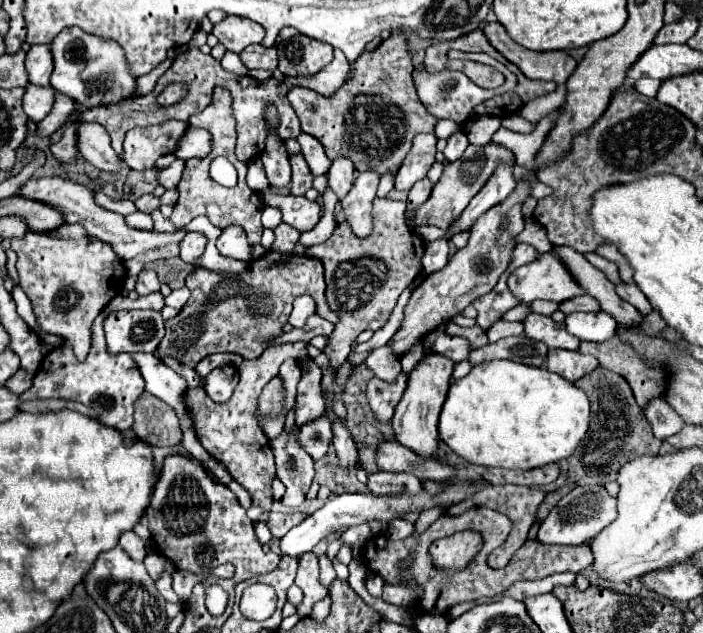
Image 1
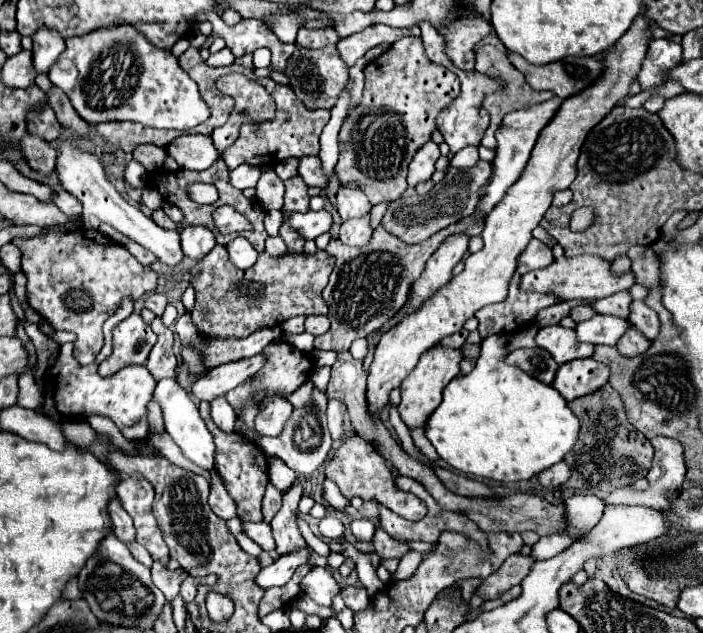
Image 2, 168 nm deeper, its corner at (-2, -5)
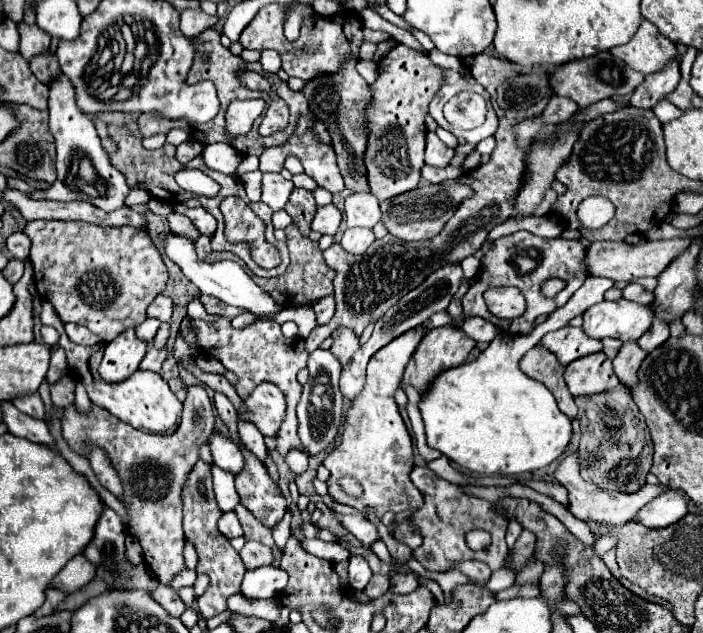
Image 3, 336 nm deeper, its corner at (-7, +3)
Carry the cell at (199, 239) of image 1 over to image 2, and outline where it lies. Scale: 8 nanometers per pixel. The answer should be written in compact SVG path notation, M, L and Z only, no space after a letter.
M190 224L182 230L180 236L182 236L182 250L192 260L200 260L216 246L216 238L206 226L192 226Z

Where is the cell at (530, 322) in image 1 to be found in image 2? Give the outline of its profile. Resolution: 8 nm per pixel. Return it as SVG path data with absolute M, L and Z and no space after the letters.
M544 326L536 334L536 344L552 354L558 364L566 364L576 358L590 358L594 354L592 344L582 344L574 336L574 330L564 326Z

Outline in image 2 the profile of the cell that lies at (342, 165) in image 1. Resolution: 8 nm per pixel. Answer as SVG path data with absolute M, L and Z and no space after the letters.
M342 186L336 194L336 208L344 222L350 218L366 216L372 210L372 204L366 198L366 194L360 192L356 186Z

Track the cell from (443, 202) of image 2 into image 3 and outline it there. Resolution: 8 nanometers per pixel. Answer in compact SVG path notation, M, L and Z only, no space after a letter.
M445 180L441 184L419 186L415 190L403 192L395 198L389 198L387 202L381 202L383 224L387 226L389 234L393 234L401 240L413 240L413 242L429 240L445 226L445 222L455 214L459 204L471 196L473 196L473 190L467 184L461 184L459 180Z

